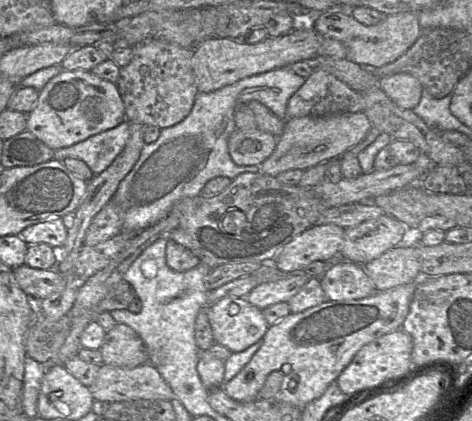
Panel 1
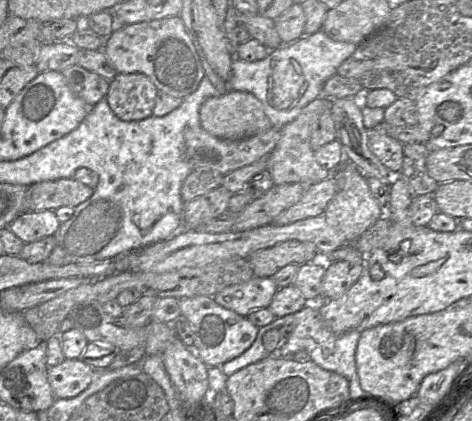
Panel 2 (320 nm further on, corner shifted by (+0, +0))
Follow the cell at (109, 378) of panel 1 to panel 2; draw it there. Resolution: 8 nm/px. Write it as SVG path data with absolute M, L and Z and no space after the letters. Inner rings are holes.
M65 359L61 364L48 367L48 381L56 399L75 398L91 384L96 370L80 359Z

